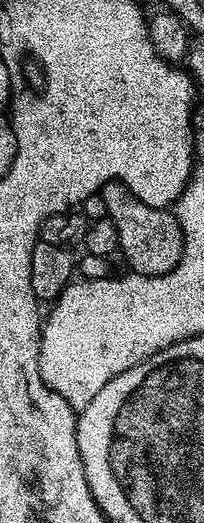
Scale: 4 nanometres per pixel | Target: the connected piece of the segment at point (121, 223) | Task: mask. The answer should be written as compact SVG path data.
M121 181L105 183L101 189L107 210L106 218L116 225L117 254L136 275L163 275L173 269L182 256L182 230L169 210L144 205L135 192L127 189Z

